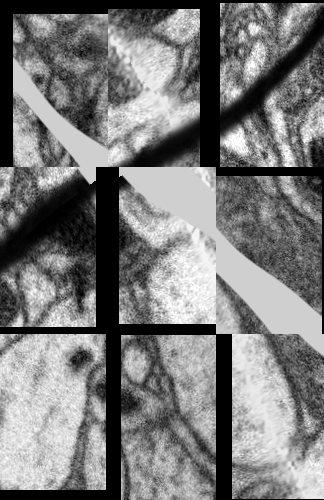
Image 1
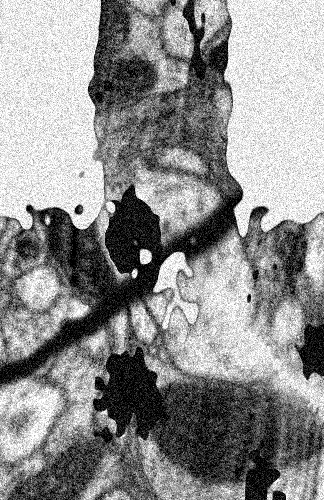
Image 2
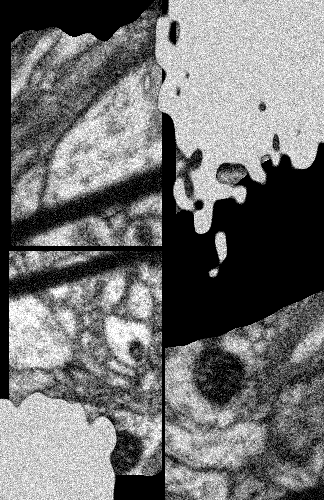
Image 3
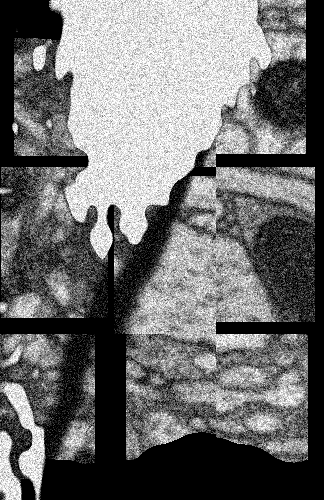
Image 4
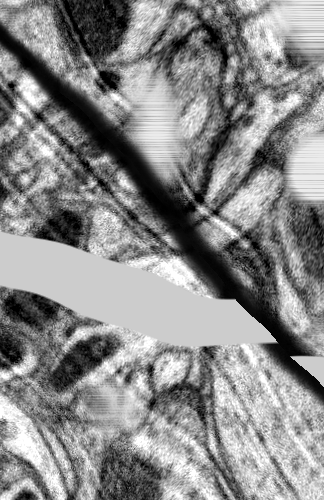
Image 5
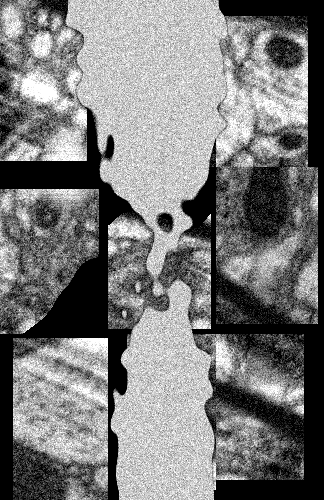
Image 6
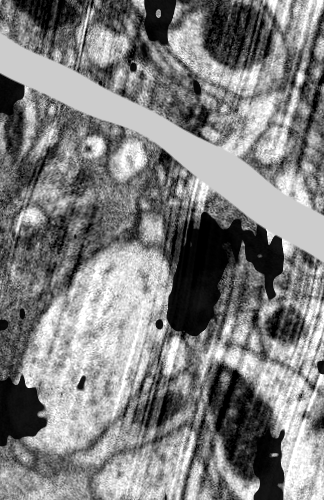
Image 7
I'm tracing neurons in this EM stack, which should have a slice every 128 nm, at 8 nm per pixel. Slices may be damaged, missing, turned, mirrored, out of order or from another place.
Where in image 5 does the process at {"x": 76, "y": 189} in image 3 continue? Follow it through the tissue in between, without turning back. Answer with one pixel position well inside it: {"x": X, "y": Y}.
{"x": 278, "y": 429}

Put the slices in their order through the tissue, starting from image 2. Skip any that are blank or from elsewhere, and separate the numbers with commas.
2, 4, 6, 7, 1, 3, 5

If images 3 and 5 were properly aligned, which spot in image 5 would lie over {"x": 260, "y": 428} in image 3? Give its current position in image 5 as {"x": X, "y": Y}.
{"x": 266, "y": 209}

